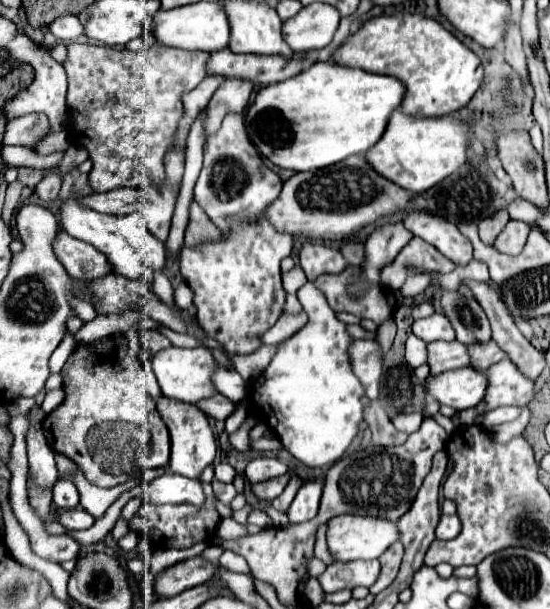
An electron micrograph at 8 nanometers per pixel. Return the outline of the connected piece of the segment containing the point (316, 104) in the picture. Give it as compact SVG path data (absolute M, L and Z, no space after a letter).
M316 62L290 80L264 86L246 112L246 132L272 164L294 172L318 170L372 148L402 98L404 86L396 78Z

